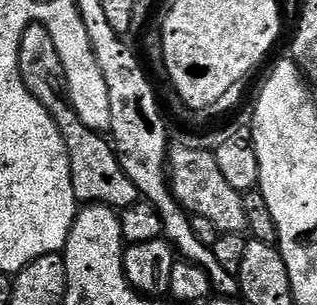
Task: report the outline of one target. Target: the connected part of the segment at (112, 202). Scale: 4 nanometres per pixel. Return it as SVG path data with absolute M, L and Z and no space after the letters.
M33 23L23 32L19 46L19 73L33 98L41 102L50 112L55 125L61 130L67 153L71 159L73 194L76 201L84 205L103 204L107 208L122 210L133 206L140 199L137 186L129 182L125 170L121 170L115 149L100 133L85 126L74 112L67 97L65 67L53 44L52 35L43 24Z

